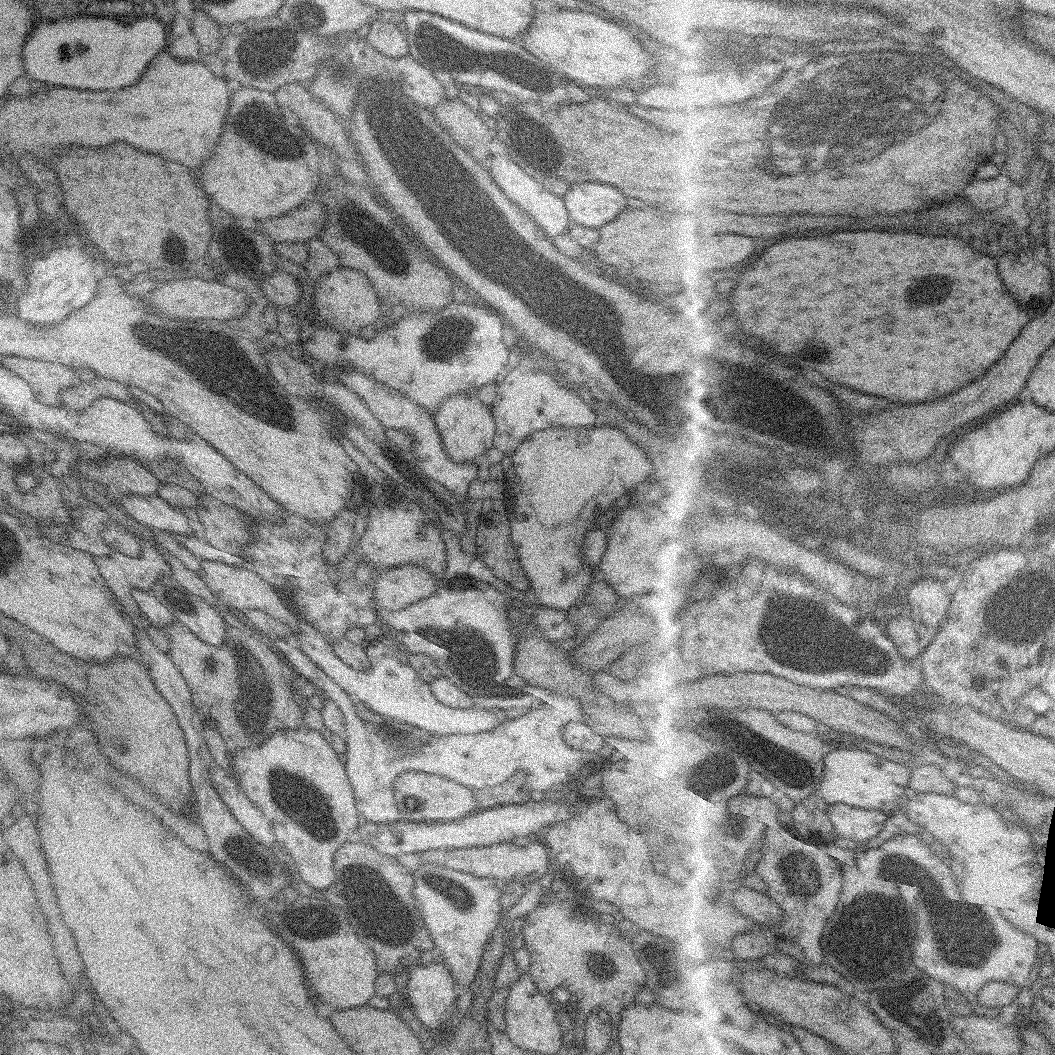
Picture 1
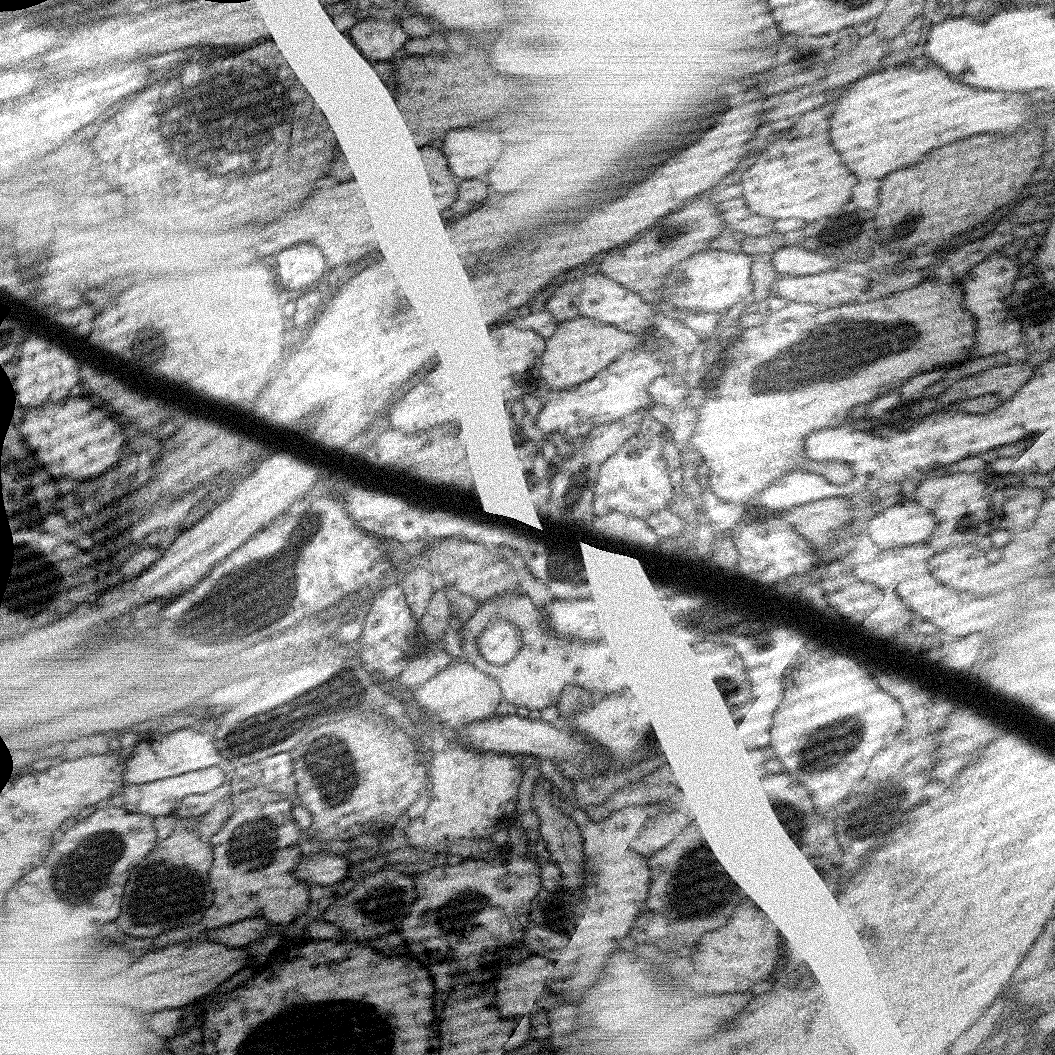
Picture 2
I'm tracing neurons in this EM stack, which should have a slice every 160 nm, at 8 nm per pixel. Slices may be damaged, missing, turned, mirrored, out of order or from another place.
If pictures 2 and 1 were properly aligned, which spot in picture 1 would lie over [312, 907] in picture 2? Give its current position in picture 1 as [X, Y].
[727, 945]

